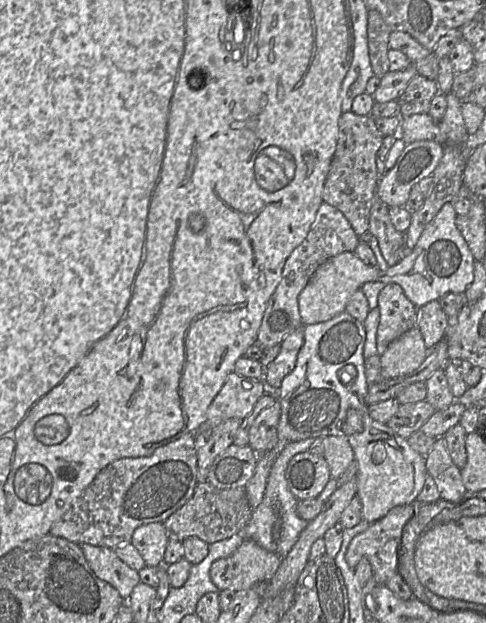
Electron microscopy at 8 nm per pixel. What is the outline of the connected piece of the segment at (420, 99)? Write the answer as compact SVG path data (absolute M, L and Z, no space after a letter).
M415 76L397 99L402 117L428 113L434 96L440 92L436 81Z

